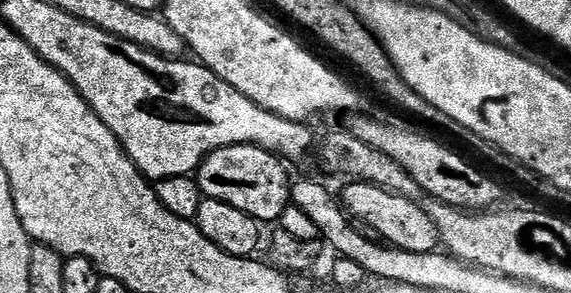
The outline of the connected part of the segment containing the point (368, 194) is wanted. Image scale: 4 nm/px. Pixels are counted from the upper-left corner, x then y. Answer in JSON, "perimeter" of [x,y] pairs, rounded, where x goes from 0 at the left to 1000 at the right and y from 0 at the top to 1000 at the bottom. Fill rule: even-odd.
{"perimeter":[[[615,618],[613,635],[595,662],[595,689],[609,720],[615,747],[627,747],[648,765],[669,819],[685,840],[715,860],[750,860],[760,867],[769,850],[771,816],[764,765],[750,737],[750,724],[727,679],[704,676],[697,662],[685,662],[681,648],[653,635],[643,621]]]}

